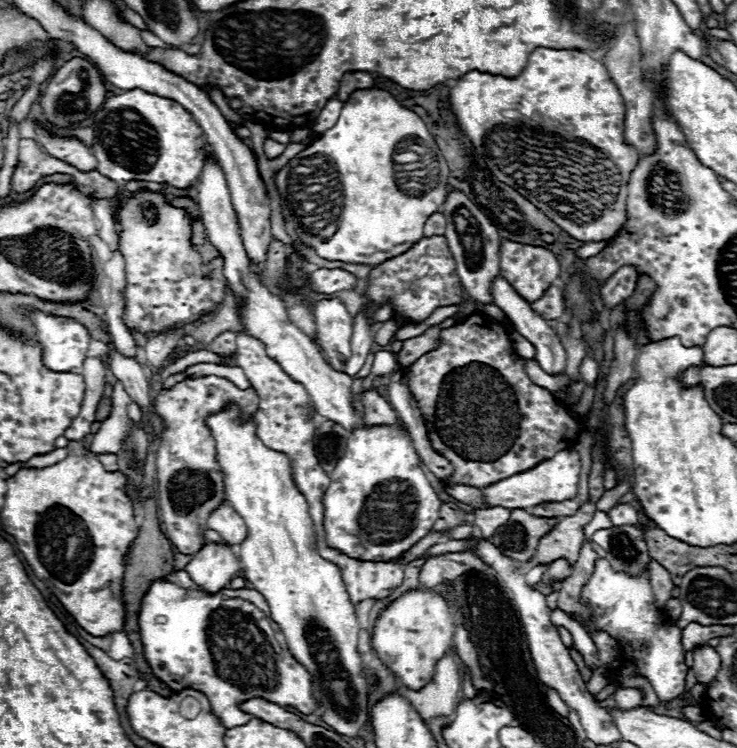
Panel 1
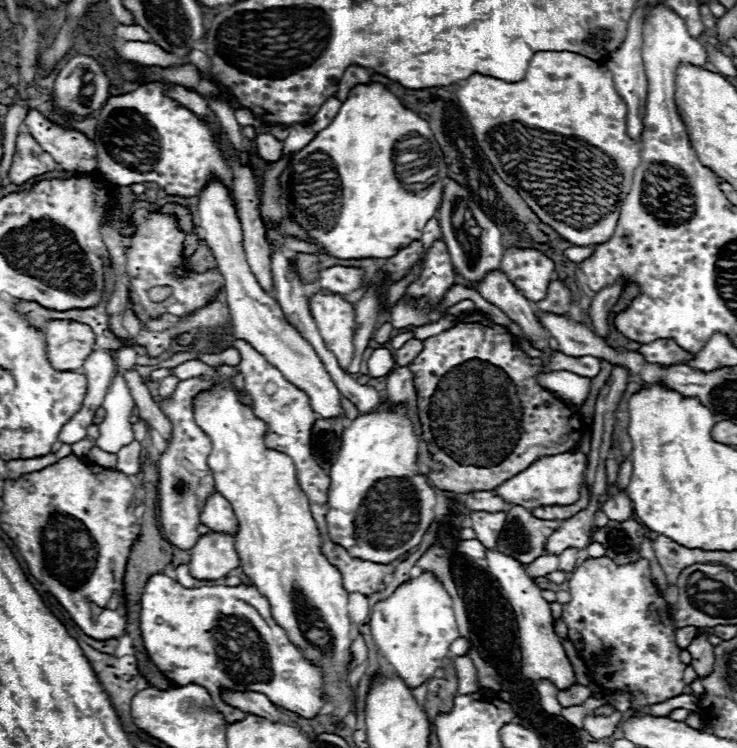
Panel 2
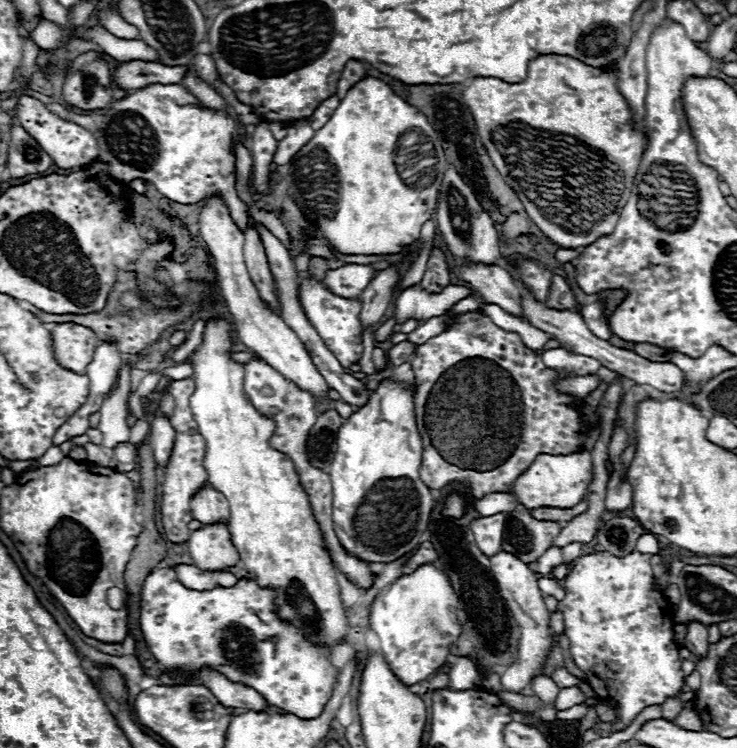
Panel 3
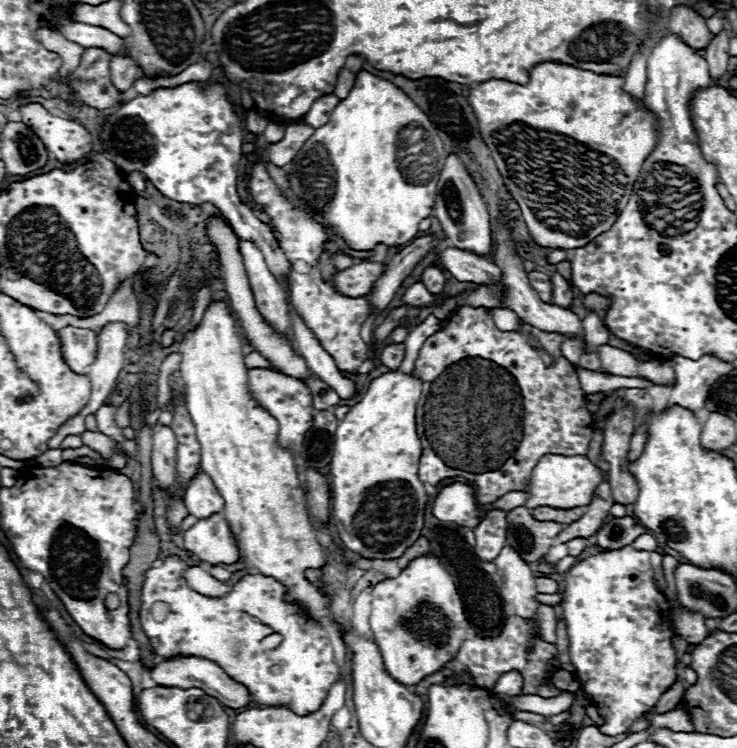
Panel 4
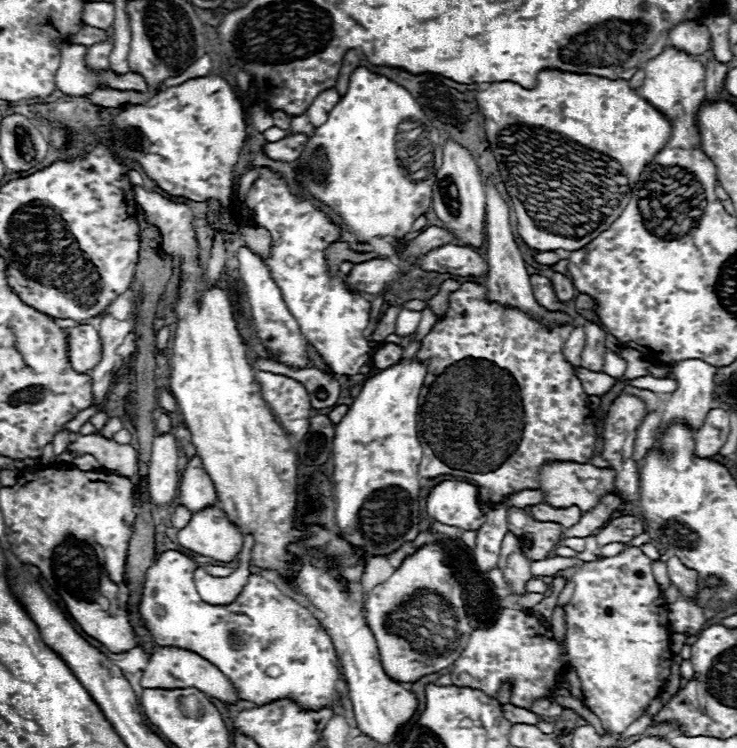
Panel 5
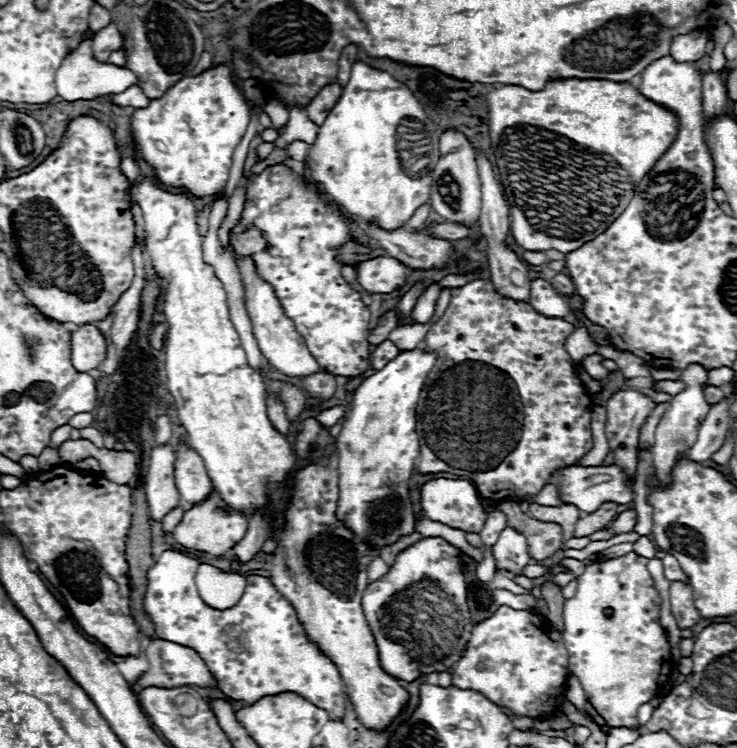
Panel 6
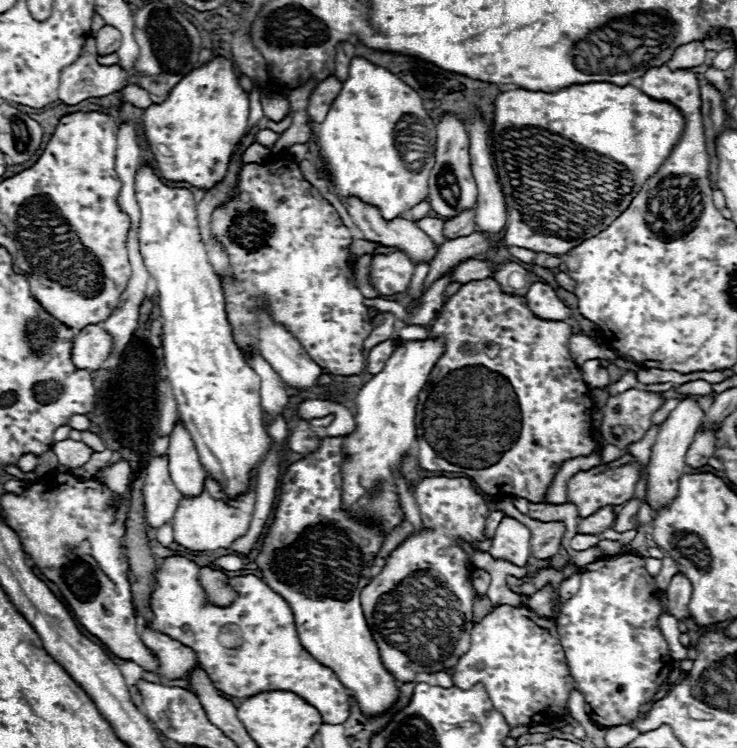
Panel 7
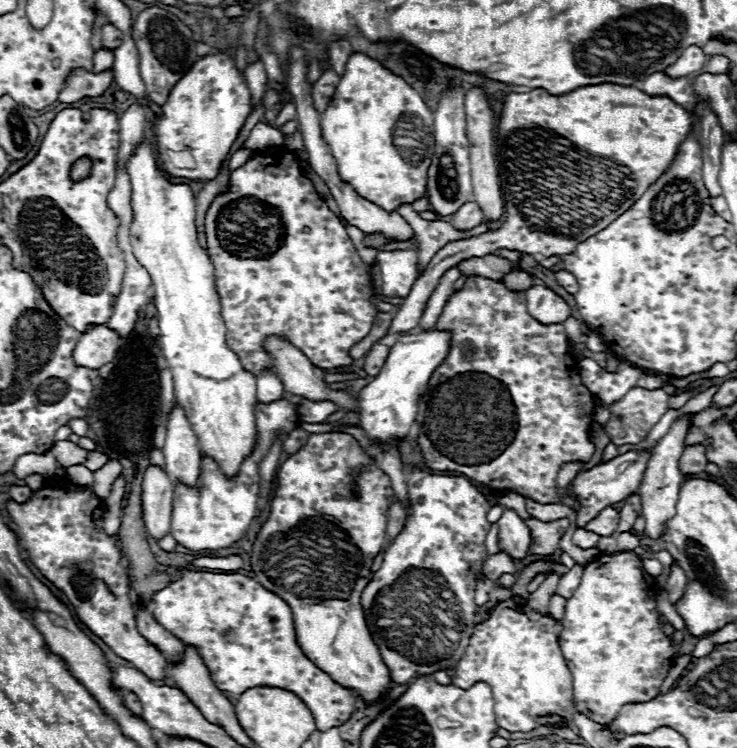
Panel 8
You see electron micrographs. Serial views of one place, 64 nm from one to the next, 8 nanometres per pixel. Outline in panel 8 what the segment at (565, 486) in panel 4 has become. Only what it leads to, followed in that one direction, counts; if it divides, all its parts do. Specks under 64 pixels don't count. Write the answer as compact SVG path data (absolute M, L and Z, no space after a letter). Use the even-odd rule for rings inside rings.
M628 450L626 454L620 454L606 464L594 466L588 472L580 472L572 482L572 490L580 498L580 504L582 504L580 512L576 516L576 528L584 528L592 518L598 516L600 510L604 510L606 506L610 506L614 502L620 502L620 500L628 498L630 494L634 494L642 484L642 478L644 478L650 456L652 456L652 450L646 450L646 452Z

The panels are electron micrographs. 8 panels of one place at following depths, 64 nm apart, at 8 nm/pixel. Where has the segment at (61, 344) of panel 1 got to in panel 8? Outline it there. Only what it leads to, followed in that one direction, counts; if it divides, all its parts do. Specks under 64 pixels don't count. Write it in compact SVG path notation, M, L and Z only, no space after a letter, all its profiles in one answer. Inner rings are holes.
M104 324L88 326L74 348L74 362L92 370L98 370L100 366L112 362L118 348L122 346L122 336L114 330L110 330Z

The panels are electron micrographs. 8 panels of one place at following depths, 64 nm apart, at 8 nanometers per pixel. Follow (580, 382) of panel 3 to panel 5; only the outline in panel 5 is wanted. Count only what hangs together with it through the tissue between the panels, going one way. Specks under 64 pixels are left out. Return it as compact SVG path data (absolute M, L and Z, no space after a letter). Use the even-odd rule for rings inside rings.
M578 368L578 378L586 390L586 394L590 396L602 396L610 390L610 386L616 382L612 376L604 374L604 372L590 372L586 368ZM652 376L628 380L628 384L638 386L638 388L646 388L646 390L652 390L652 392L668 392L668 394L672 394L678 388L678 382L672 380L672 378L652 378Z

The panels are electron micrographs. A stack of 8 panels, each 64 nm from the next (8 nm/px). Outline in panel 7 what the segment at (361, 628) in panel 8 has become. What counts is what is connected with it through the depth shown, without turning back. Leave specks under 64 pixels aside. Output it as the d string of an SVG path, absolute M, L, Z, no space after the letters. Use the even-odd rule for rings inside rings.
M324 436L320 440L318 450L306 454L298 462L288 464L286 472L282 472L282 486L274 512L274 522L260 540L256 566L262 572L262 580L290 604L300 644L322 666L330 668L336 674L336 678L352 692L362 712L372 716L386 712L398 698L396 680L380 660L378 646L372 638L372 632L366 624L360 606L360 592L372 578L370 568L374 564L376 554L380 552L384 536L380 534L376 524L356 520L350 516L348 510L342 508L340 466L346 458L342 442L342 436Z

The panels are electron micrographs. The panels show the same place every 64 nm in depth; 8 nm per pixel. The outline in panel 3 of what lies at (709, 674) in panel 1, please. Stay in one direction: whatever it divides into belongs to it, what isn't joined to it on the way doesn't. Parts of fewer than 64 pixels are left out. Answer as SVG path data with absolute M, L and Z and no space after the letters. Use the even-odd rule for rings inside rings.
M686 622L684 626L686 626L684 646L692 652L692 660L698 662L708 650L708 640L706 640L708 630L706 630L706 626L702 622Z

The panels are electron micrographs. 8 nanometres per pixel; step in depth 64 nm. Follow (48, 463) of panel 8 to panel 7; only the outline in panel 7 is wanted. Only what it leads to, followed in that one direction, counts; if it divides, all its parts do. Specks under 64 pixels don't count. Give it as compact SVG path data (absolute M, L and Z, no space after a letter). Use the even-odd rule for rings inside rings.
M24 454L24 456L18 460L16 466L18 466L22 472L34 472L38 464L40 464L40 460L38 460L36 454Z

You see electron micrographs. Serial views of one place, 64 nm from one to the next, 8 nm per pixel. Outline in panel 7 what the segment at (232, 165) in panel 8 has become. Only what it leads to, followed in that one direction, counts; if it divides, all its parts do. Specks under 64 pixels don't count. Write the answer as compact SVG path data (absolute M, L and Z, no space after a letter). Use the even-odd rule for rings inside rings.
M252 144L248 150L244 150L242 152L242 162L260 162L260 158L266 158L266 154L268 154L268 150L266 148L262 148L260 144Z

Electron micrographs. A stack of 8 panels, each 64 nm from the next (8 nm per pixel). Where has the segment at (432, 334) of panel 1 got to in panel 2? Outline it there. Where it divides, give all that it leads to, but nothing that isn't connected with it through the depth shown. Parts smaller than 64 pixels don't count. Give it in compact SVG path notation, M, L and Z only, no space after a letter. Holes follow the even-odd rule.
M412 338L412 340L408 340L402 348L398 348L398 350L392 352L394 362L396 362L398 366L408 366L408 364L418 356L418 350L422 350L422 342L418 342L416 338Z

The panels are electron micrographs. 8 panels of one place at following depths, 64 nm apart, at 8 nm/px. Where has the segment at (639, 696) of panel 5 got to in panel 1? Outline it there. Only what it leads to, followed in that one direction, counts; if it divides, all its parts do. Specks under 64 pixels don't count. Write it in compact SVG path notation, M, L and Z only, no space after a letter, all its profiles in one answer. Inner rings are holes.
M600 558L600 560L596 560L594 572L590 574L588 582L584 584L584 588L580 592L580 600L590 606L592 618L590 620L584 620L582 616L572 616L572 618L578 620L588 630L588 634L602 630L610 638L630 644L632 646L632 664L636 666L636 674L650 682L650 686L656 692L660 702L666 702L666 700L682 696L682 692L686 690L686 682L684 680L686 680L686 670L688 670L688 666L684 664L684 648L682 648L682 642L680 642L680 632L682 630L678 626L674 626L666 618L666 614L662 610L656 608L654 592L652 592L652 586L648 582L648 574L646 572L642 572L638 576L626 574L626 572L616 572L616 570L612 570L608 560Z

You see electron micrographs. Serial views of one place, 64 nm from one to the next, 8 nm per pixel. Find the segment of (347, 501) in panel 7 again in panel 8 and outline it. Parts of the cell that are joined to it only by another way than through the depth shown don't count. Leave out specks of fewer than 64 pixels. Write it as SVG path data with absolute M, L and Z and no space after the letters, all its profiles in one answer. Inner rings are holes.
M424 330L418 334L400 336L394 346L390 346L390 354L374 380L362 388L360 392L360 428L368 438L388 440L392 436L402 438L408 434L410 424L416 418L418 398L426 392L426 382L434 374L434 370L446 360L450 352L452 332L448 330Z

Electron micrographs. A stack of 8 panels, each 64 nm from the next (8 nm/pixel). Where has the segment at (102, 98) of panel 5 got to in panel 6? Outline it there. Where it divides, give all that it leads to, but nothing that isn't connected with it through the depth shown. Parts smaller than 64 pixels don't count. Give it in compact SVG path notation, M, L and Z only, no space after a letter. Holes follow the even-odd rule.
M137 85L129 87L124 92L114 94L110 100L118 106L134 106L134 108L146 108L150 104L150 100L144 96L143 90Z

